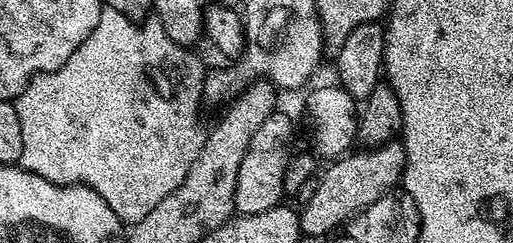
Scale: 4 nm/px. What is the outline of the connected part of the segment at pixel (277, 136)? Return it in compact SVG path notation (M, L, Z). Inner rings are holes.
M282 111L272 112L261 126L257 126L257 134L253 134L253 142L249 142L249 150L245 150L245 158L241 158L241 170L237 174L237 190L235 191L235 212L241 216L260 215L262 211L280 207L285 193L285 166L289 166L293 155L291 139L295 132L291 129L291 120L282 116Z

